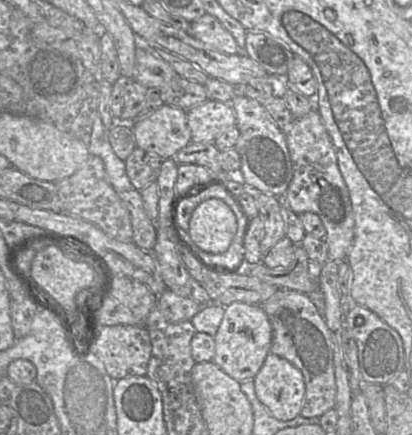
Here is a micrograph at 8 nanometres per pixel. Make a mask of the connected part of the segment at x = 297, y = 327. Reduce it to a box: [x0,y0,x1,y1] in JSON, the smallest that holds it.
[259,289,336,417]

